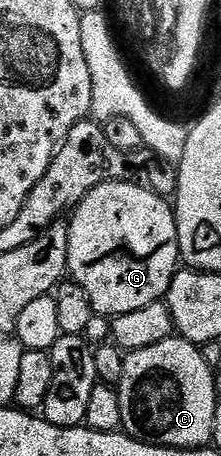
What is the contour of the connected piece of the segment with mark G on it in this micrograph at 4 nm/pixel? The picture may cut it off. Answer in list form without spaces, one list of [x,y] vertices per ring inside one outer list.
[[[112,180],[95,186],[79,206],[72,209],[69,225],[67,258],[68,275],[72,283],[87,290],[94,313],[106,318],[119,314],[131,314],[151,302],[164,300],[169,293],[173,276],[182,263],[180,244],[177,241],[177,224],[174,205],[168,199],[131,180]]]

